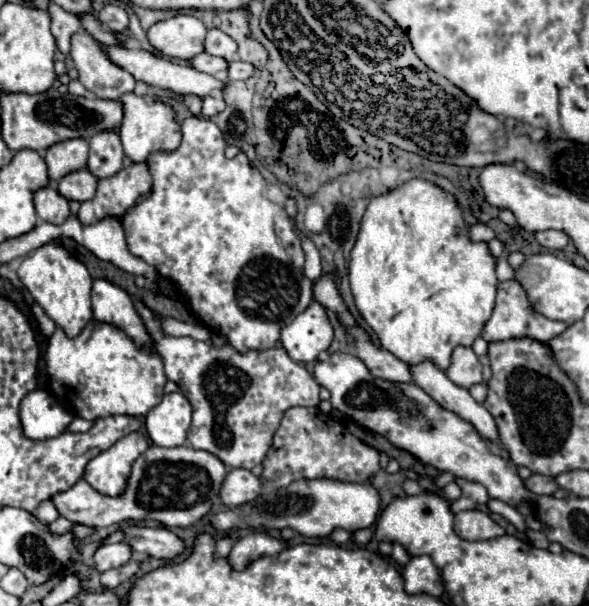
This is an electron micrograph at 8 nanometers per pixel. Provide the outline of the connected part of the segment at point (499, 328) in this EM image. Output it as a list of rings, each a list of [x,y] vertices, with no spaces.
[[[506,280],[498,284],[496,306],[492,318],[482,328],[482,338],[486,342],[498,342],[508,338],[534,338],[540,342],[548,342],[552,340],[552,336],[560,336],[564,328],[568,328],[568,324],[560,324],[558,320],[548,320],[546,316],[540,316],[540,312],[532,312],[532,308],[528,308],[528,296],[524,296],[524,288],[520,288],[516,280]]]

